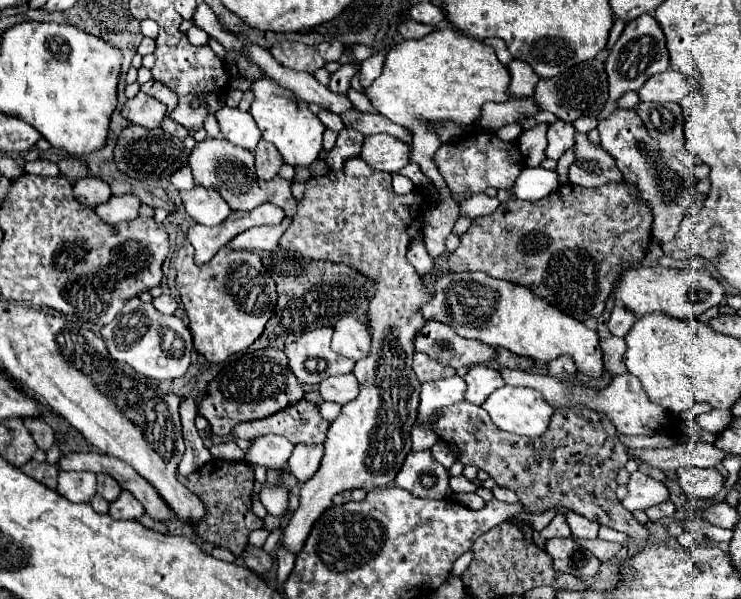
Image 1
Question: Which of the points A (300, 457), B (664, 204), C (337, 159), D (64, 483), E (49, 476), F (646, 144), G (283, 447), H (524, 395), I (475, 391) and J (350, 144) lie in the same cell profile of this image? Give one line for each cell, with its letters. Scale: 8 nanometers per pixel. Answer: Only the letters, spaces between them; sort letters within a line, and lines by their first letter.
A
B F
C J
D
E
G
H
I

